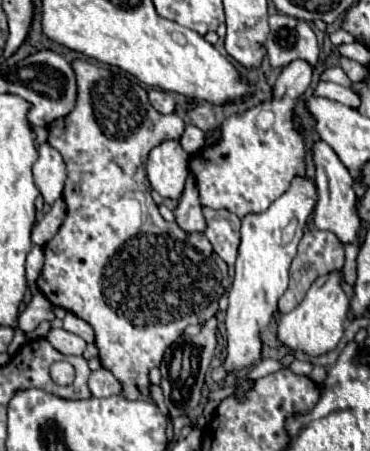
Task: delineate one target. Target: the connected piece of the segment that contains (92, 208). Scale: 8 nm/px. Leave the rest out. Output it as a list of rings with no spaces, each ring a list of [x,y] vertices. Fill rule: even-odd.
[[[75,60],[73,70],[77,74],[77,106],[65,118],[49,124],[49,144],[61,152],[67,164],[67,182],[63,190],[67,218],[57,236],[43,246],[45,268],[37,286],[51,304],[77,314],[93,326],[101,364],[123,384],[121,394],[129,400],[151,400],[149,370],[161,364],[163,352],[189,324],[203,324],[215,316],[217,302],[229,288],[227,264],[219,262],[203,232],[189,234],[175,222],[163,220],[155,204],[151,206],[147,202],[149,216],[155,218],[141,220],[137,228],[119,224],[129,222],[129,216],[121,216],[121,212],[117,216],[113,204],[135,190],[135,174],[151,148],[169,138],[179,140],[185,122],[175,114],[159,114],[151,106],[145,88],[127,76],[119,76],[105,66],[85,60]]]

